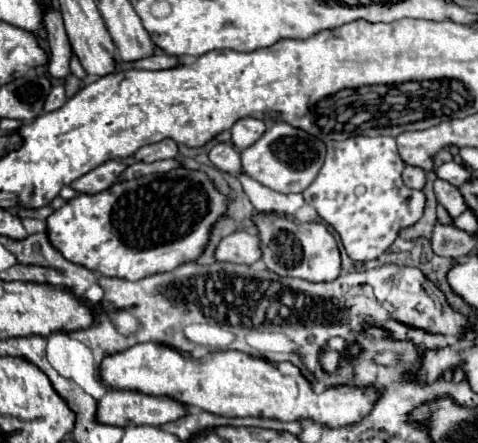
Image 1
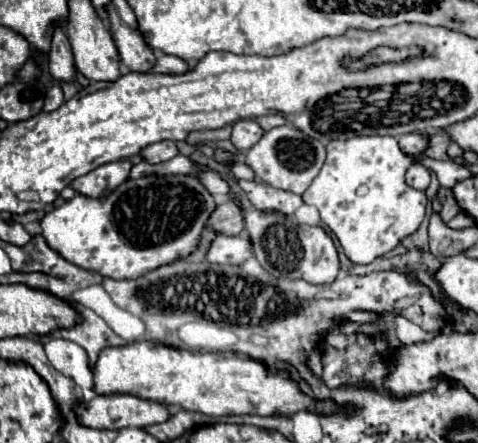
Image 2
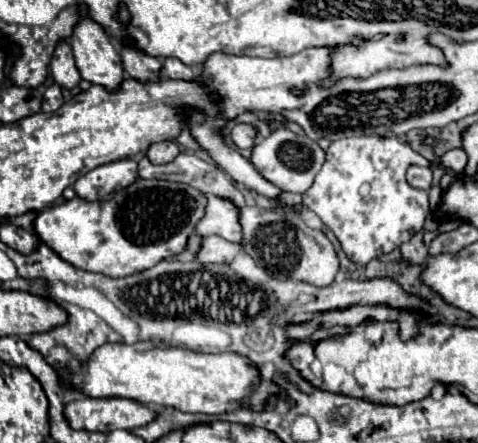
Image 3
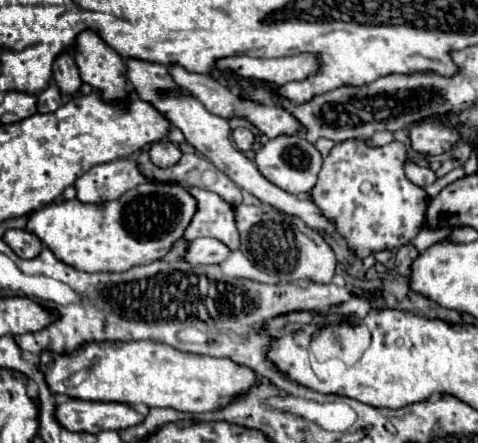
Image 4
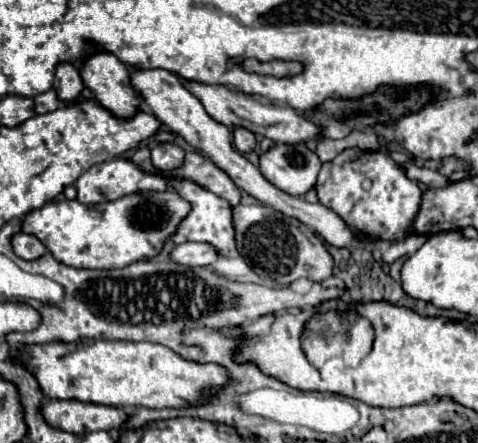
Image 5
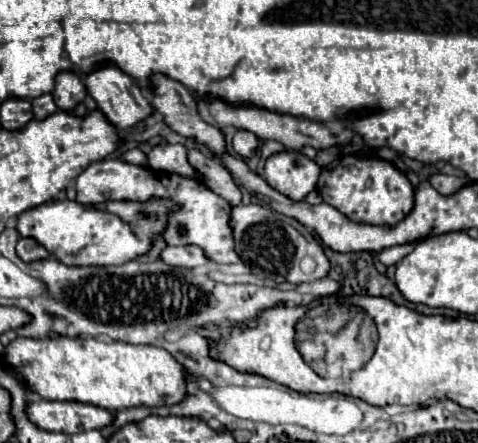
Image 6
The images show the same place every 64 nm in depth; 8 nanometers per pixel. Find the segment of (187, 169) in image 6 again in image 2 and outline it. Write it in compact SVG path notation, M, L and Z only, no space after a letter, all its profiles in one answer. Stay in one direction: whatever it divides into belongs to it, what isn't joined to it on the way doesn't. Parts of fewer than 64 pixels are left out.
M164 140L164 142L156 142L156 144L146 146L140 154L142 154L142 158L148 160L150 164L160 164L160 162L166 162L166 160L174 158L174 156L178 154L178 148L176 148L174 142Z

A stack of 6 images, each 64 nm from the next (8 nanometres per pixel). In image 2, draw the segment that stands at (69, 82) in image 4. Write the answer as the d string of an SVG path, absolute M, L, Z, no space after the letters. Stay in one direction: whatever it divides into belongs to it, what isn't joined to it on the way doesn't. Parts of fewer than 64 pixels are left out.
M62 28L54 30L52 50L50 50L50 74L58 82L74 82L76 80L76 64L74 54L68 42L68 36Z

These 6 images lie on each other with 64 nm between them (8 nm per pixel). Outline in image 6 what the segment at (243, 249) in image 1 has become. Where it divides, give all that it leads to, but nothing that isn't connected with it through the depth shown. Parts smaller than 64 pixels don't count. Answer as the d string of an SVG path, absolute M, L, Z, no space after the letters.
M166 246L160 252L160 260L176 268L194 268L208 262L198 246Z

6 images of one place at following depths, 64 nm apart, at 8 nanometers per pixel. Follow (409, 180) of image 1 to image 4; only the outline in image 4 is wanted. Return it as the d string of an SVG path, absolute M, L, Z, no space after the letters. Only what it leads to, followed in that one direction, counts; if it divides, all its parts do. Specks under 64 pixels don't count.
M406 164L406 178L410 182L414 182L416 186L428 186L434 184L438 180L438 176L434 174L434 170L430 170L428 166L416 166L416 164Z

